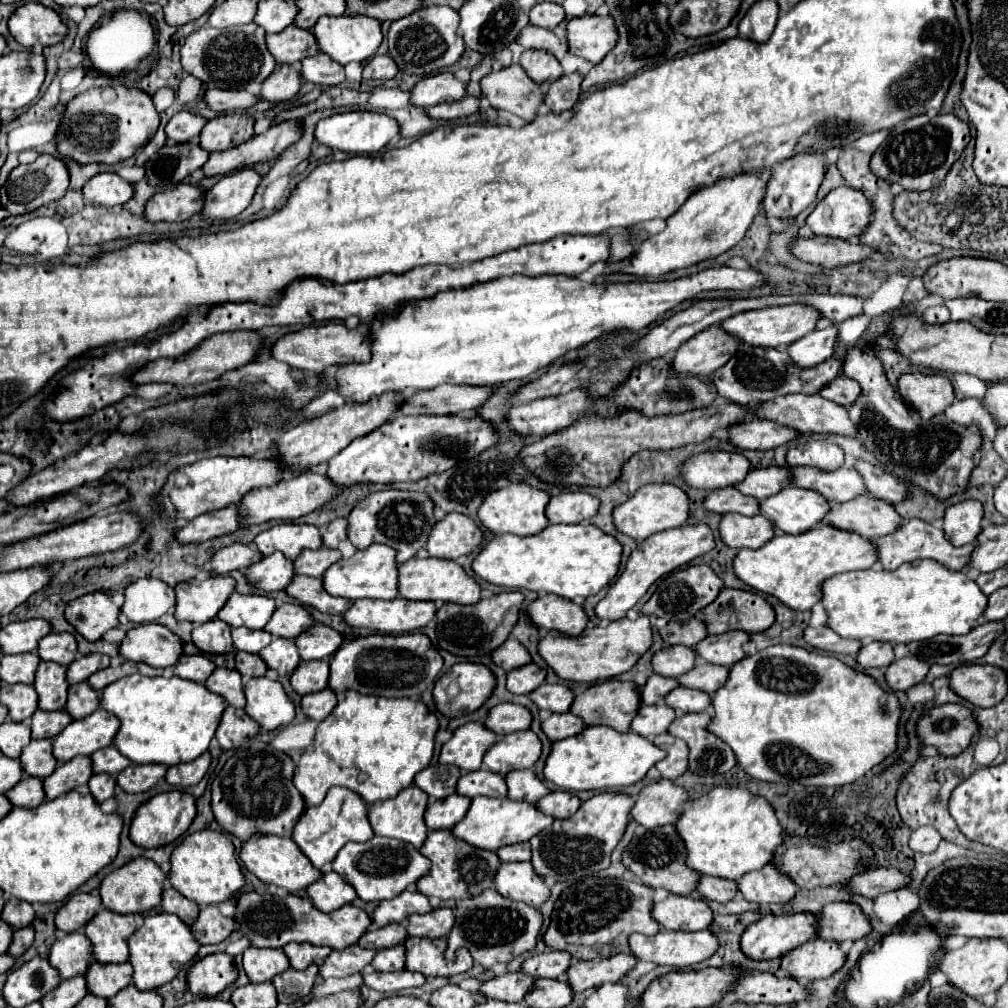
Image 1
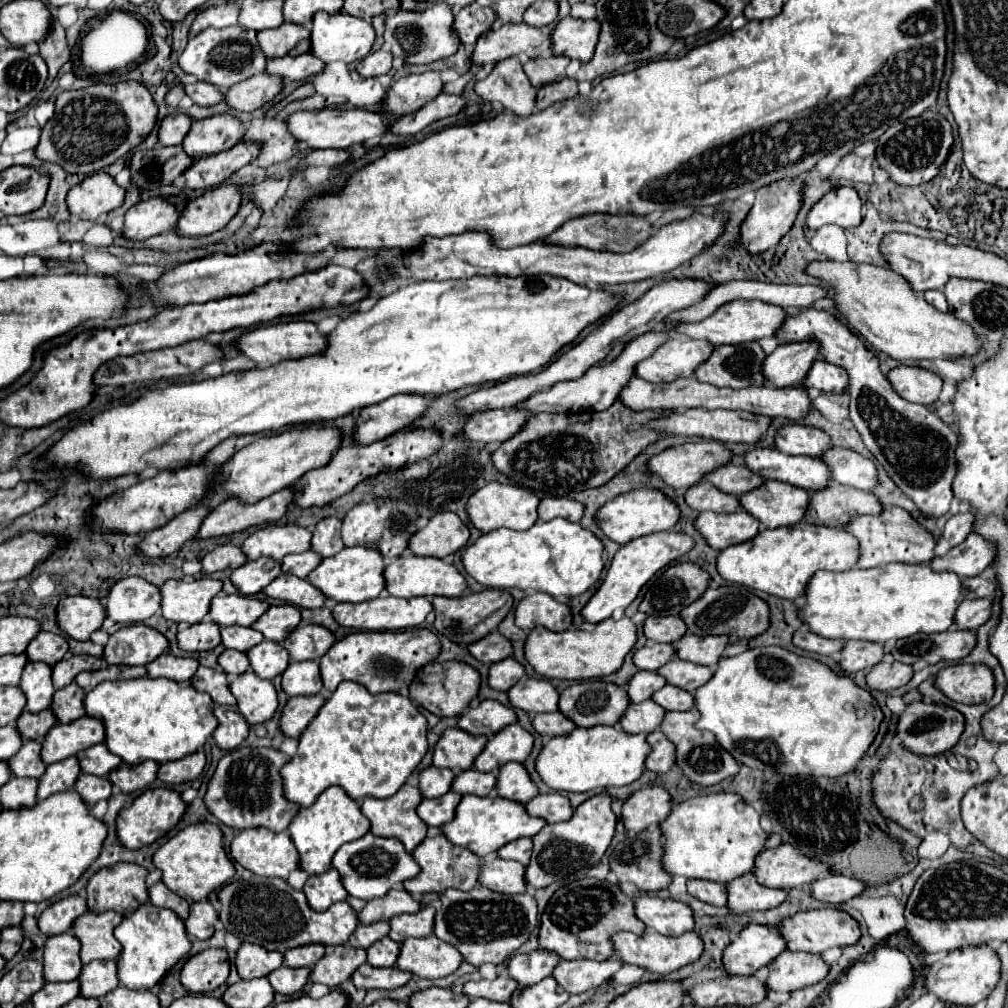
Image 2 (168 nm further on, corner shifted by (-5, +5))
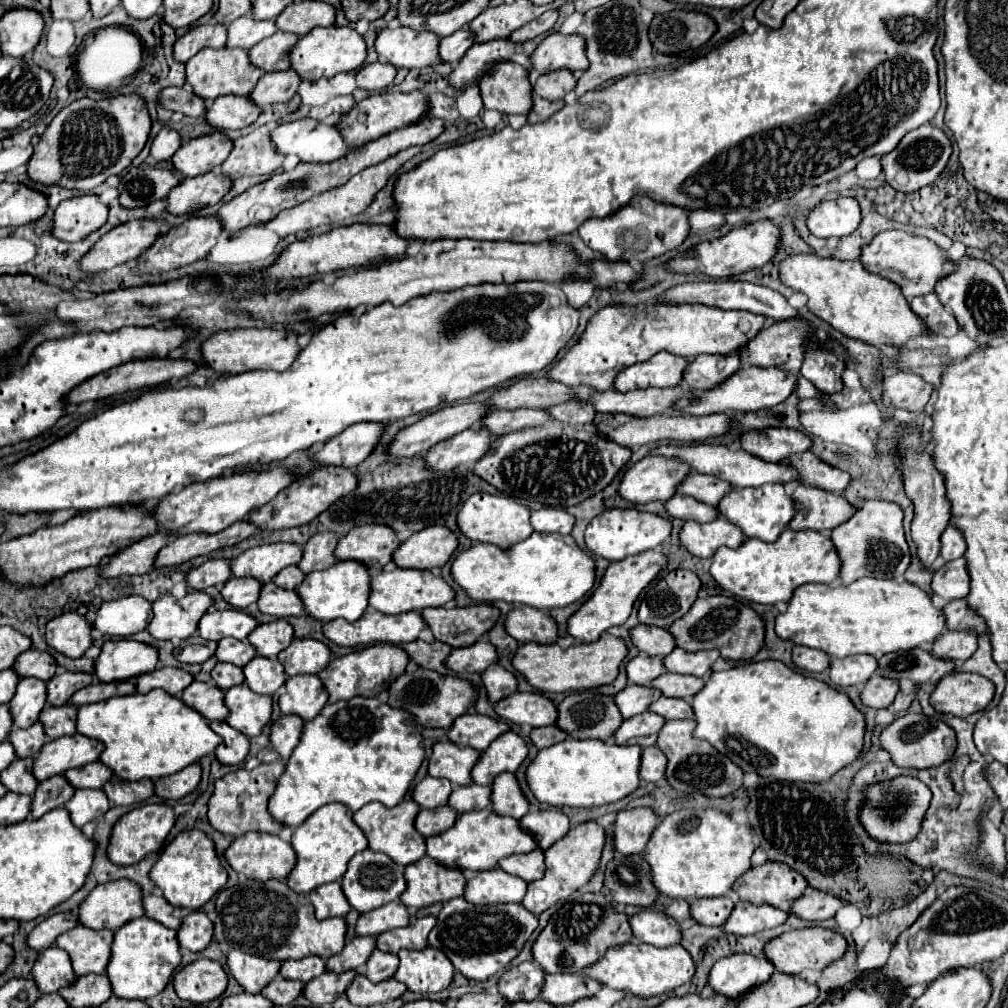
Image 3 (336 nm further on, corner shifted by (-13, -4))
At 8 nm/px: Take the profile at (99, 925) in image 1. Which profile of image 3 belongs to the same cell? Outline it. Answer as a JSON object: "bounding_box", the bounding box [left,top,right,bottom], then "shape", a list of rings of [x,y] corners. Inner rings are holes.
{"bounding_box":[57,926,111,976],"shape":[[[77,926],[57,938],[57,946],[69,954],[77,976],[105,974],[105,964],[111,956],[111,942],[111,930],[91,930],[85,926]]]}

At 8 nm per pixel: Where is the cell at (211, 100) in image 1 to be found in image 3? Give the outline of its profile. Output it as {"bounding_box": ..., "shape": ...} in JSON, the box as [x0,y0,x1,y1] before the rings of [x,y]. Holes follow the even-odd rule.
{"bounding_box":[157,86,205,118],"shape":[[[189,86],[163,88],[163,90],[157,94],[157,102],[159,102],[159,106],[163,106],[165,110],[181,112],[183,116],[201,118],[201,116],[205,114],[205,102],[203,102],[199,96],[195,96]]]}

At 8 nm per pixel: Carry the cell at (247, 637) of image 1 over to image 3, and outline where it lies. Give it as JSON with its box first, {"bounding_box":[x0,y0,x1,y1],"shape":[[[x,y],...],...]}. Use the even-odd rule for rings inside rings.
{"bounding_box":[215,638,255,668],"shape":[[[221,638],[217,642],[217,650],[215,650],[215,658],[219,662],[229,662],[235,664],[239,668],[243,668],[251,658],[255,656],[255,650],[251,644],[241,642],[241,640],[233,640],[233,638]]]}

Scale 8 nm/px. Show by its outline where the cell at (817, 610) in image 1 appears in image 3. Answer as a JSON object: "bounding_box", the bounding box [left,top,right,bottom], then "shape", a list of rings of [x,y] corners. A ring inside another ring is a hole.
{"bounding_box":[791,646,829,674],"shape":[[[793,646],[791,660],[803,672],[815,674],[815,672],[823,672],[829,668],[829,656],[825,656],[825,652],[817,652],[817,650],[805,648],[805,646]]]}

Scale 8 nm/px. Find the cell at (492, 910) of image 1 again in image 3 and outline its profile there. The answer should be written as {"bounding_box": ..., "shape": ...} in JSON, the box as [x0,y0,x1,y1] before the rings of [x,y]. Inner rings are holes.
{"bounding_box":[429,898,537,982],"shape":[[[453,898],[443,904],[437,926],[429,934],[429,944],[445,952],[453,968],[465,978],[483,982],[507,968],[507,964],[521,952],[535,928],[537,918],[521,908],[521,904],[471,906],[465,902],[465,898]]]}

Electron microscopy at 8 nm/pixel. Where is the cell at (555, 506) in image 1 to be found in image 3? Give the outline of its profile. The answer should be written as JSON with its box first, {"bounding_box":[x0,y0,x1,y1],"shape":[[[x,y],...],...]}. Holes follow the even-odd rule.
{"bounding_box":[531,508,573,534],"shape":[[[541,508],[531,512],[531,526],[535,532],[557,532],[569,534],[573,530],[573,516],[557,508]]]}

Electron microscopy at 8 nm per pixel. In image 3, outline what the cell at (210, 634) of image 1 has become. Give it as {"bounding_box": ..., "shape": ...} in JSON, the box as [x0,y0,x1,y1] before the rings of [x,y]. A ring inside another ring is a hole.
{"bounding_box":[177,636,217,664],"shape":[[[199,636],[187,638],[177,648],[177,660],[185,664],[203,664],[207,658],[213,656],[215,648],[217,648],[217,642],[201,640]]]}

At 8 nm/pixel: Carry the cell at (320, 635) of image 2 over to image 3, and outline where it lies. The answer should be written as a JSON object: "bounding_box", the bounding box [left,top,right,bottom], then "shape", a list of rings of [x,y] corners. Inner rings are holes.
{"bounding_box":[279,638,331,676],"shape":[[[313,638],[293,640],[281,654],[279,662],[285,668],[287,676],[297,674],[319,674],[331,660],[329,648]]]}

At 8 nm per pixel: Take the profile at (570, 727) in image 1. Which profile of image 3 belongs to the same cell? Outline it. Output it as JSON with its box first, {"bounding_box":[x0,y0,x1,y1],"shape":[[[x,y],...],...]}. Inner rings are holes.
{"bounding_box":[529,726,567,750],"shape":[[[543,726],[543,728],[533,728],[529,738],[535,744],[535,748],[541,750],[541,748],[547,748],[547,746],[553,746],[553,744],[565,740],[567,734],[561,732],[559,728],[555,728],[555,726]]]}

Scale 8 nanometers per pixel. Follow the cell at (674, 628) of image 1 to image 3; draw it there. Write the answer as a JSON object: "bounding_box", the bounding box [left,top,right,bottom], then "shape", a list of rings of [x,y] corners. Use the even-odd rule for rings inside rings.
{"bounding_box":[629,624,675,656],"shape":[[[639,624],[629,630],[631,642],[637,646],[639,652],[645,652],[649,656],[667,656],[675,648],[673,636],[657,626],[645,626]]]}

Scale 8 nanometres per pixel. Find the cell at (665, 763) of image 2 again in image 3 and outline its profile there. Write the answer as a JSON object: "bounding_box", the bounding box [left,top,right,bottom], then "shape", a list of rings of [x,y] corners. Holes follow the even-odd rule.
{"bounding_box":[639,746,667,782],"shape":[[[657,746],[645,748],[643,754],[641,754],[641,768],[639,768],[641,780],[645,780],[645,782],[663,780],[665,764],[667,764],[667,758],[663,756],[663,752]]]}

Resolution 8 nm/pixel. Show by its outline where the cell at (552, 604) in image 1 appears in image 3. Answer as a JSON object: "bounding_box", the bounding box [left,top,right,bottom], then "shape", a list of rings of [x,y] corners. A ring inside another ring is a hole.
{"bounding_box":[505,608,557,644],"shape":[[[513,608],[505,618],[505,632],[513,636],[517,642],[537,642],[537,644],[553,644],[557,642],[557,624],[547,612],[537,612],[537,608]]]}

